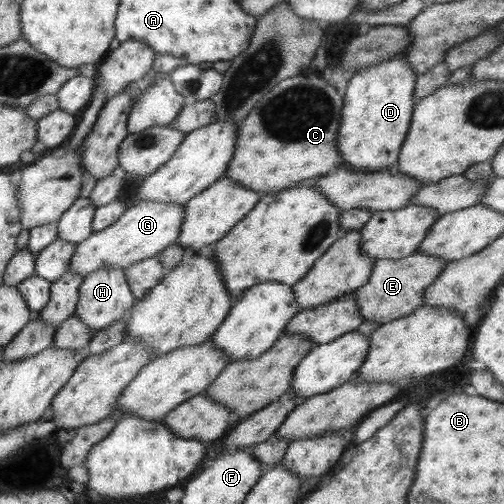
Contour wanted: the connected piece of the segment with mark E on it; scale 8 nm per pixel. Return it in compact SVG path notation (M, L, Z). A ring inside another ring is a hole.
M419 251L400 260L377 260L367 283L353 292L363 321L376 322L379 326L391 320L407 317L424 305L425 288L437 279L448 263L448 260L428 256Z

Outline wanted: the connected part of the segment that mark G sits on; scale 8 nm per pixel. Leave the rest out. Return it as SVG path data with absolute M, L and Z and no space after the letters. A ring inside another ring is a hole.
M140 200L137 203L127 208L114 224L93 232L86 240L77 243L70 259L69 270L72 273L88 277L90 273L104 267L125 270L134 262L152 258L177 242L185 215L184 205Z

